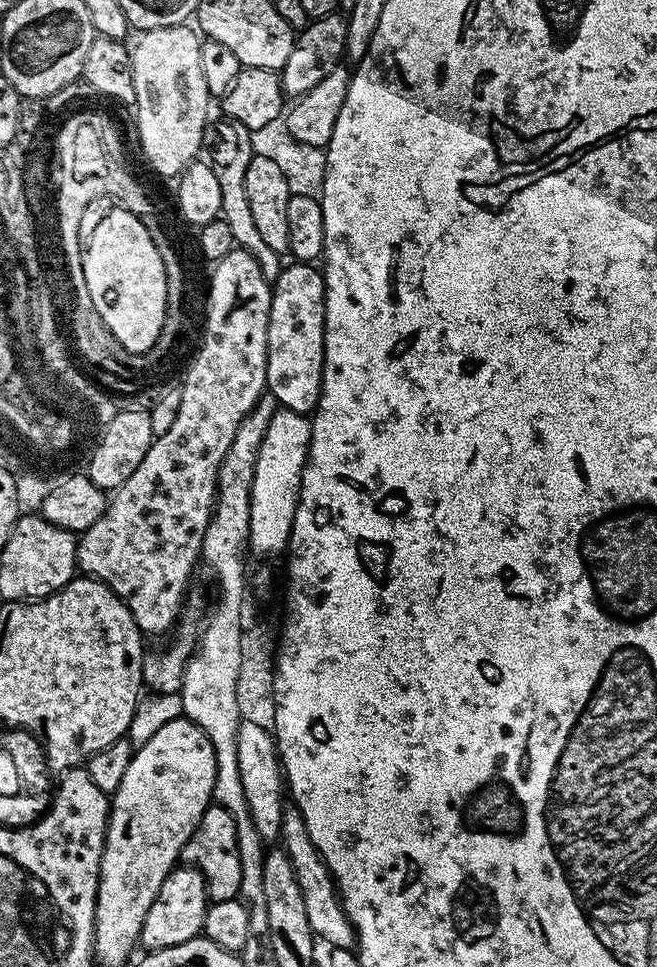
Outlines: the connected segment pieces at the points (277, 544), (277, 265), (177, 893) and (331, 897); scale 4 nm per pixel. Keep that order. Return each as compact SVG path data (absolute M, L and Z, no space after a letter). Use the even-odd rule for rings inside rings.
M277 407L270 418L270 427L266 429L266 438L262 438L262 446L258 450L258 462L254 466L254 482L250 490L250 530L248 544L264 556L267 552L283 553L288 546L288 539L294 526L294 510L300 501L300 483L302 470L308 461L308 447L312 437L312 422L305 413L295 412L289 408Z
M227 118L213 119L204 128L203 151L214 170L214 178L218 178L218 186L222 189L222 206L220 216L230 226L230 234L234 234L234 245L243 248L258 262L262 274L270 282L276 281L282 267L281 253L270 250L264 239L254 226L254 217L250 210L250 202L246 198L246 166L250 166L254 155L250 133L247 128Z
M191 866L173 868L172 873L166 878L166 882L162 882L162 890L158 890L158 898L154 898L150 910L146 910L146 918L142 922L139 943L141 945L145 944L145 949L155 950L178 946L182 942L193 940L194 937L201 935L204 927L204 916L208 912L209 903L208 885L205 884L204 873L199 868Z
M294 806L284 809L284 816L280 820L279 839L298 874L298 886L302 886L302 899L306 901L306 918L310 918L313 933L319 939L321 936L332 948L355 949L356 931L352 923L348 921L348 915L344 913L340 893L336 891L336 881L332 879L331 870L324 865L320 851L314 846L314 842L306 830L306 822L302 818L302 814Z

